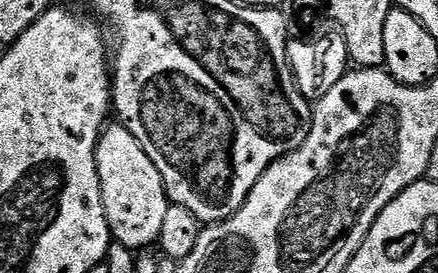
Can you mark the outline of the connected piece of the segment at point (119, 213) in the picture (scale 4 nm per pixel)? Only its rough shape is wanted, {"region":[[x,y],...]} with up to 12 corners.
{"region":[[125,124],[98,139],[111,237],[157,245],[171,203]]}

